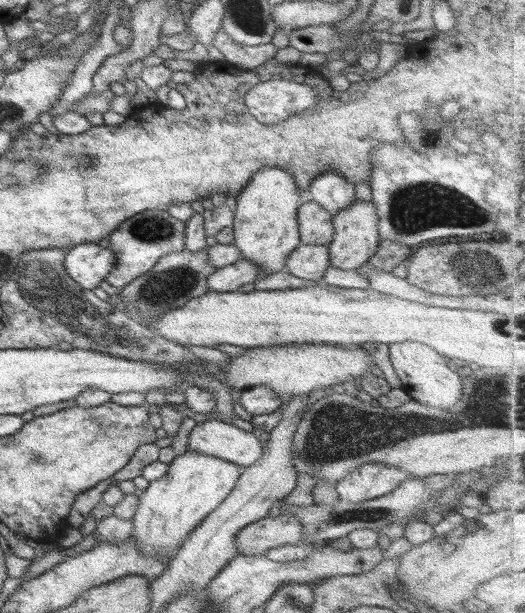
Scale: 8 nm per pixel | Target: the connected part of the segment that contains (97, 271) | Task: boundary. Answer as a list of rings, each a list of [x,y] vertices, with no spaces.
[[[80,243],[64,253],[64,271],[80,289],[92,290],[114,269],[114,256],[98,244]]]

